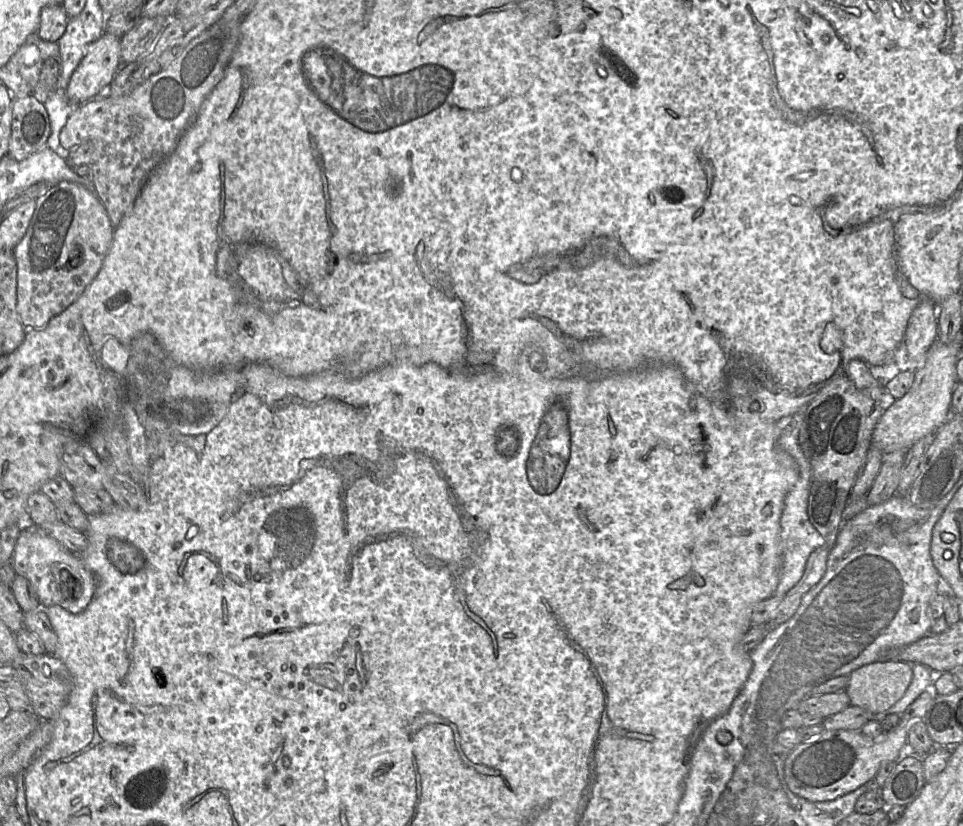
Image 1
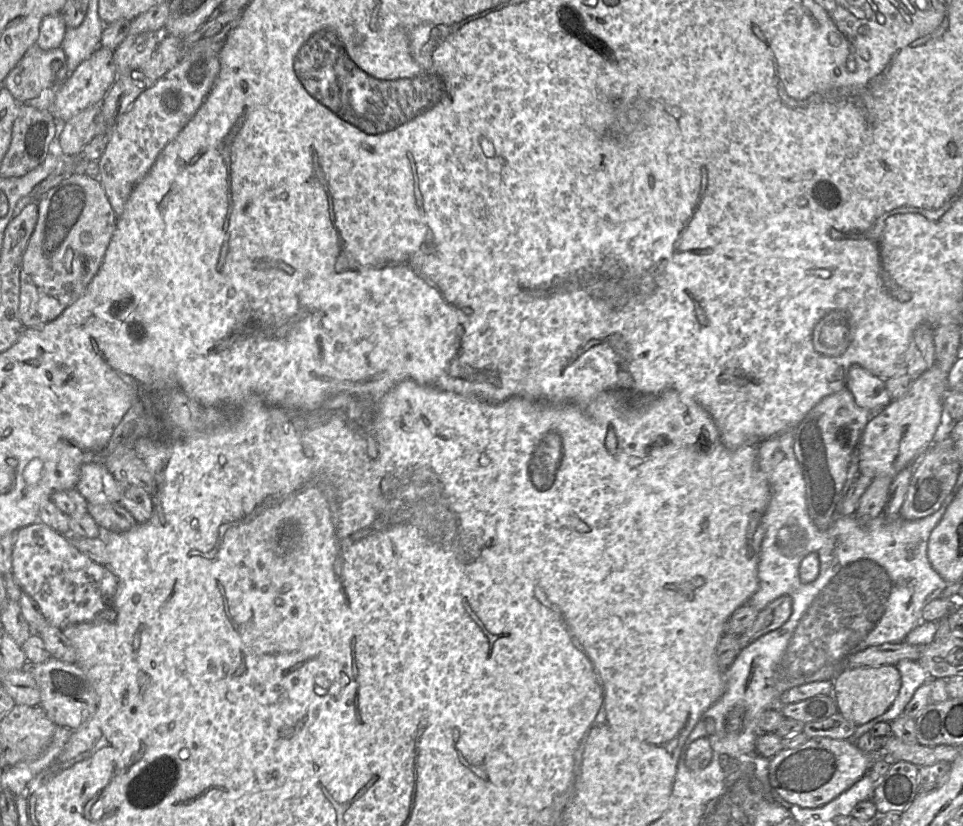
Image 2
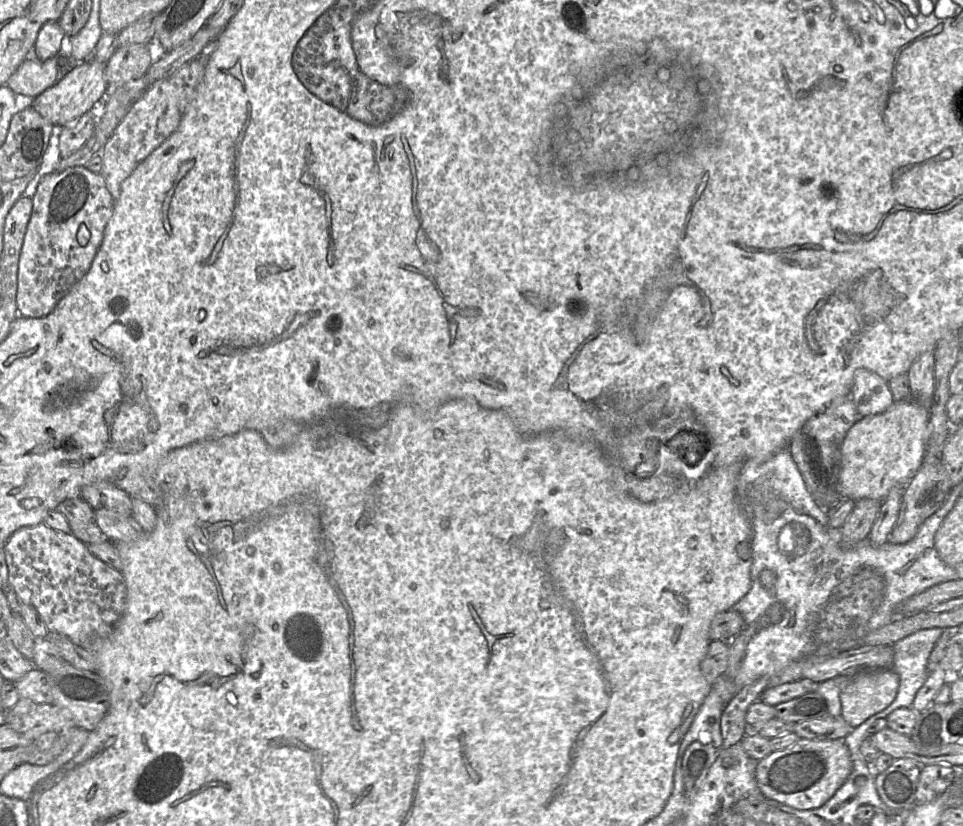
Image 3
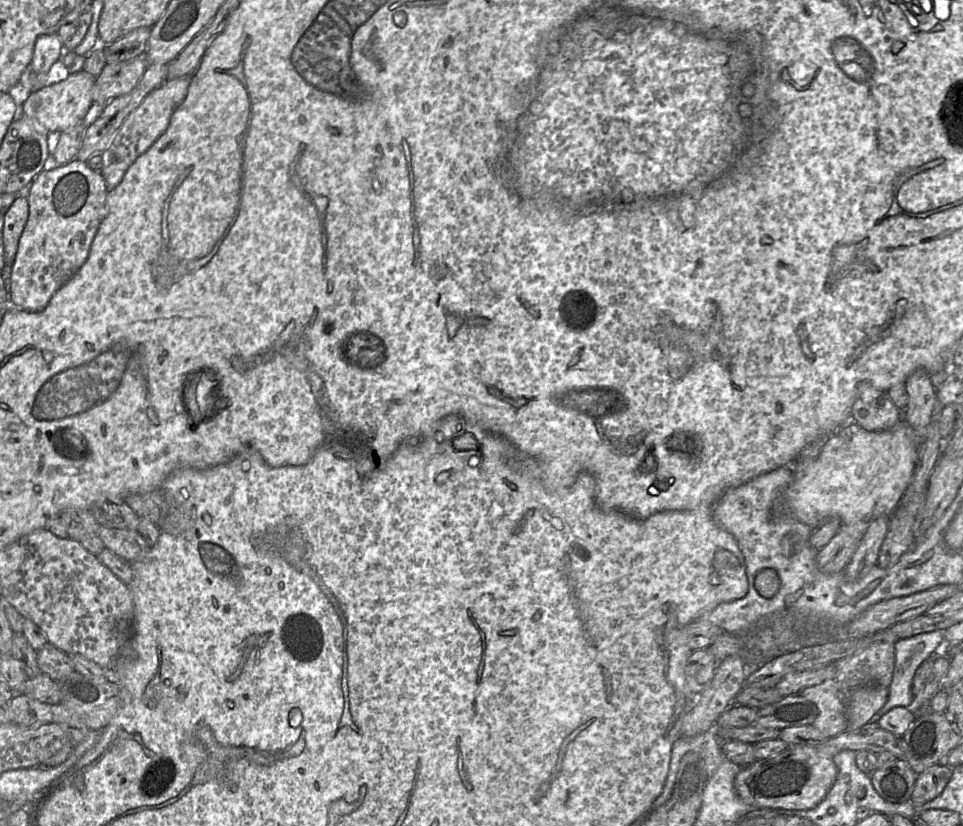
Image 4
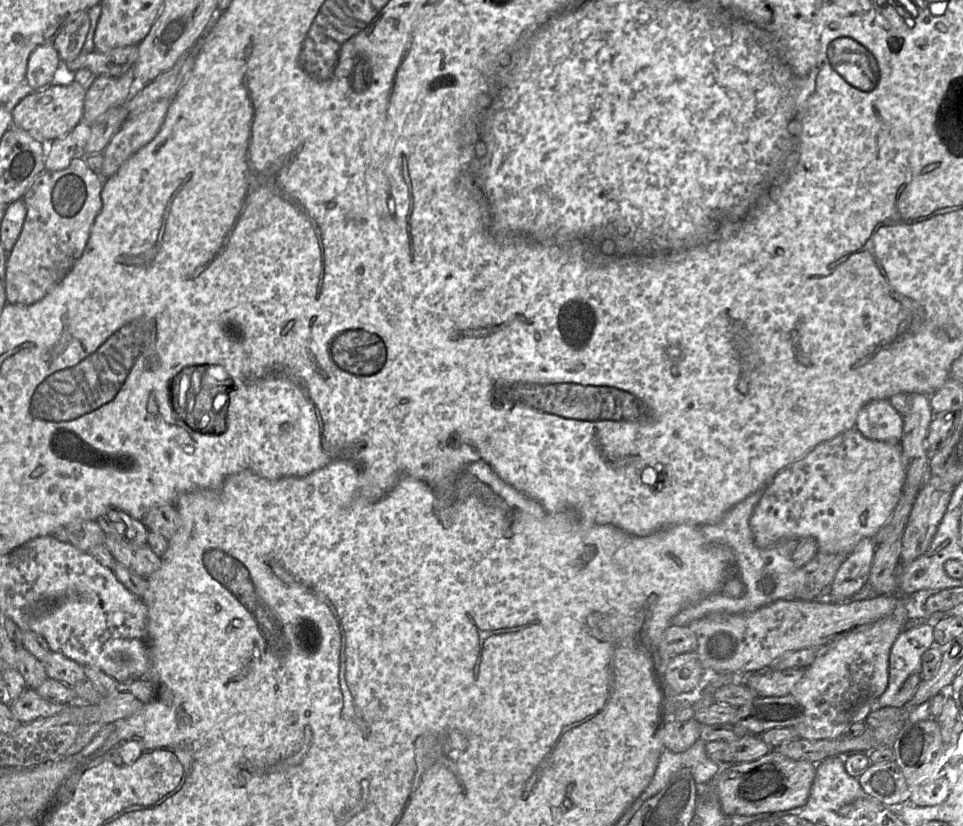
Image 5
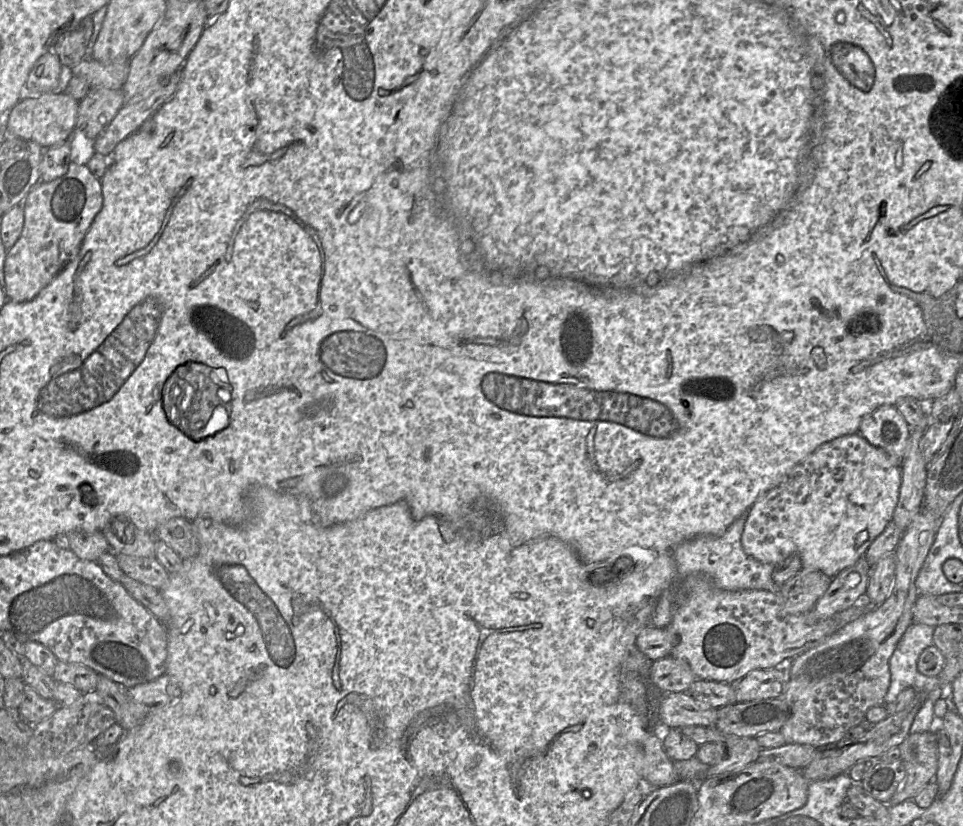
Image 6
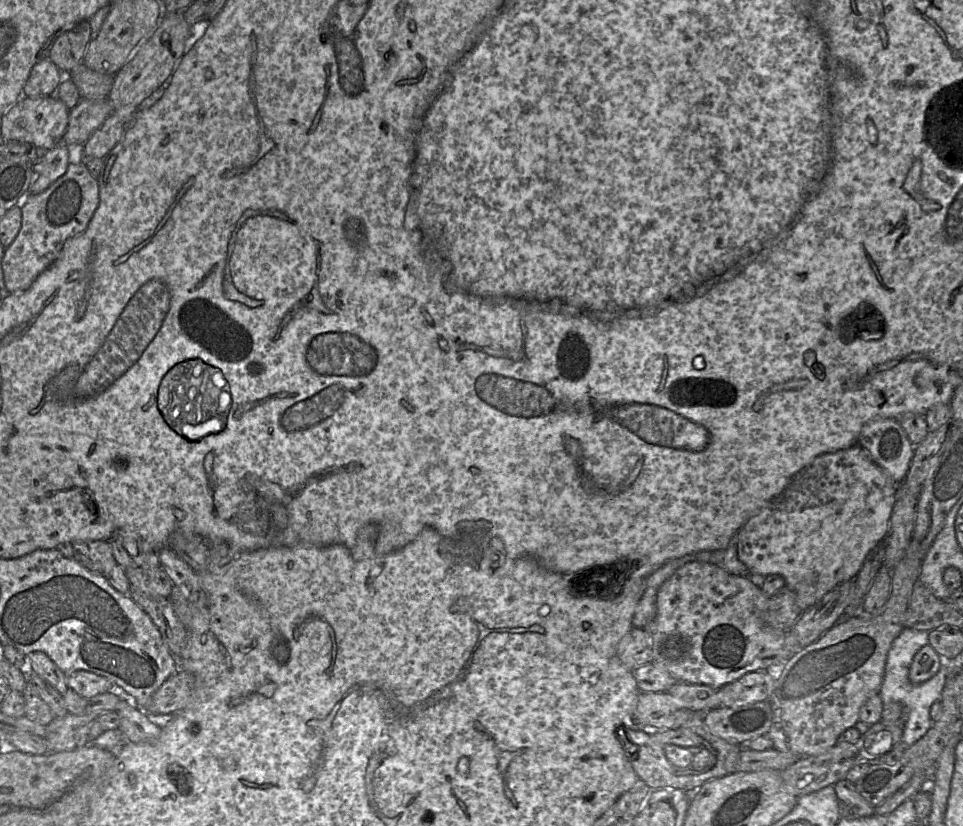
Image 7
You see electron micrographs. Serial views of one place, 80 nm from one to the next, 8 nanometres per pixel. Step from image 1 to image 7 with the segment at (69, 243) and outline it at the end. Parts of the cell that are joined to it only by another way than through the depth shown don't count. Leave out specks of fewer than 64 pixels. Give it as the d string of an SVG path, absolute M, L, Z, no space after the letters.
M69 163L63 176L38 194L28 194L21 203L22 225L2 259L6 294L23 292L59 256L65 242L82 233L99 205L99 182L84 163Z

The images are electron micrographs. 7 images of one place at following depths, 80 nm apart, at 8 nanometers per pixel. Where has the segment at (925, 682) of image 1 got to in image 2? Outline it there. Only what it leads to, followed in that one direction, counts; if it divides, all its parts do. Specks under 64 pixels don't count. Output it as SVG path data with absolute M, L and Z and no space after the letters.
M903 659L895 666L901 675L901 688L891 706L882 714L869 720L871 726L880 721L891 722L903 714L915 691L930 678L925 668L917 661Z

